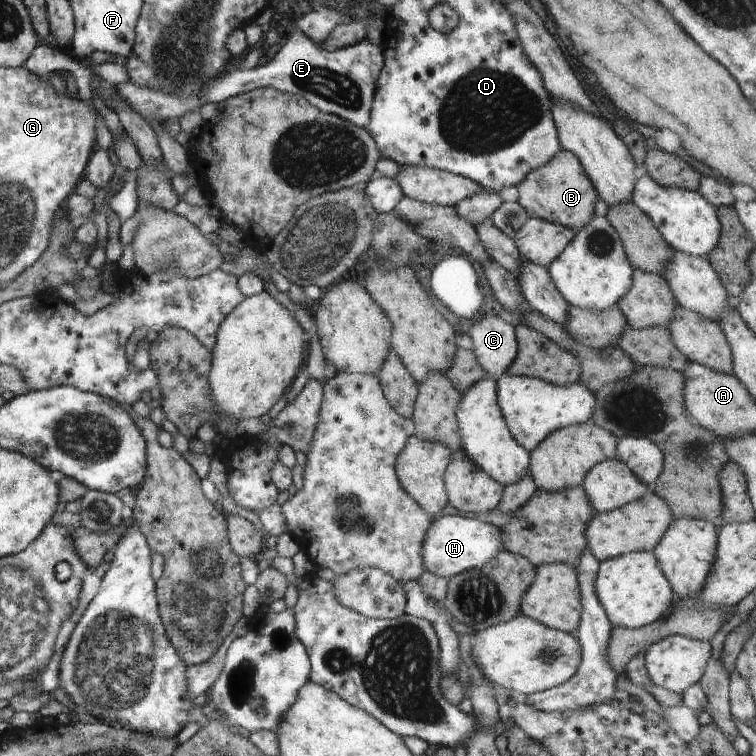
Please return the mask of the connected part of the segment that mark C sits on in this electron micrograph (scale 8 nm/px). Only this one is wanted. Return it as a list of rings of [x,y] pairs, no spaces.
[[[482,313],[474,319],[468,336],[480,366],[498,380],[518,354],[515,325],[499,316]]]

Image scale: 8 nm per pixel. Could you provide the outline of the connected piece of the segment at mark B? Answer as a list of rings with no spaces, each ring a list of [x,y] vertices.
[[[558,150],[558,154],[548,164],[530,170],[516,189],[517,201],[530,218],[560,224],[579,231],[595,216],[594,202],[597,191],[585,174],[580,160],[567,150]]]

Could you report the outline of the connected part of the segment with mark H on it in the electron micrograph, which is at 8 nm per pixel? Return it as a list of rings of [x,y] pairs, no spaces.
[[[461,515],[442,516],[433,520],[422,542],[422,566],[426,572],[448,580],[472,568],[482,568],[504,548],[502,532],[496,526]]]

